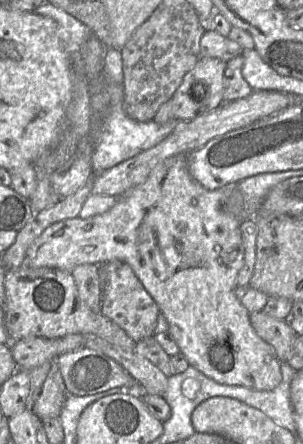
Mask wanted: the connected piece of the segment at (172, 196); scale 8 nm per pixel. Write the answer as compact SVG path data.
M187 154L176 155L159 163L143 184L134 187L121 196L115 196L119 197L119 199L107 212L87 219L81 219L79 217L66 219L47 227L28 248L22 266L34 268L46 267L71 273L76 266L82 264L102 265L110 260L125 262L132 268L146 291L158 305L160 312L167 319L169 325L168 332L177 343L180 352L185 356L191 367L194 367L208 378L220 384L243 386L259 391L273 390L282 380L281 361L276 355L275 349L257 335L250 322L250 313L242 305L237 296L237 276L244 264L245 250L240 229L244 220L242 214L238 216L226 209L226 199L231 196L232 191L240 192L238 184L228 184L216 190L206 189L191 176Z

